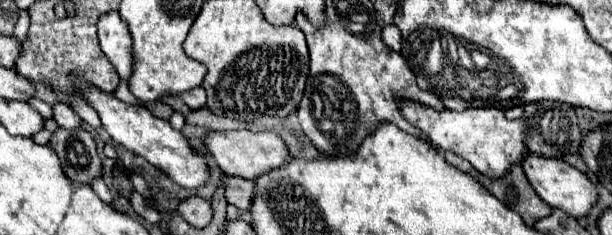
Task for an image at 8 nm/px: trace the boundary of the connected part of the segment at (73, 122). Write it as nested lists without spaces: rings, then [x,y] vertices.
[[[53,104],[53,116],[55,116],[55,122],[63,128],[79,128],[81,126],[81,118],[67,104]]]

